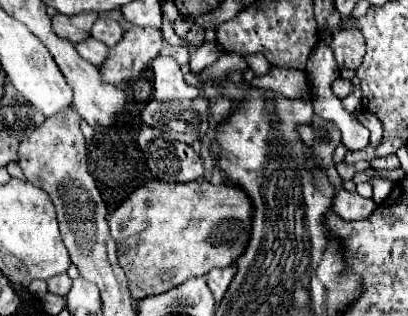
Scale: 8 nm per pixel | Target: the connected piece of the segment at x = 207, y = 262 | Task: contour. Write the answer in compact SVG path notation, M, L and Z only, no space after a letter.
M149 180L129 194L117 210L109 214L111 236L117 242L119 264L127 274L133 300L141 300L153 294L167 292L193 276L205 276L211 268L227 268L235 256L243 254L251 234L251 200L247 194L231 184L209 184L205 180L169 184L161 180Z

